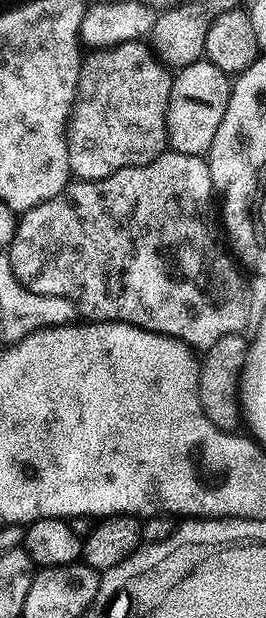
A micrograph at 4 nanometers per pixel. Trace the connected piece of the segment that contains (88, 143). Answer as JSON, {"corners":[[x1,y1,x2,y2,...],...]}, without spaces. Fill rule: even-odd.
{"corners":[[143,40,123,41,83,58,76,104,68,122,68,162,72,177,97,181,114,171,158,159,169,148,166,111,173,74]]}

